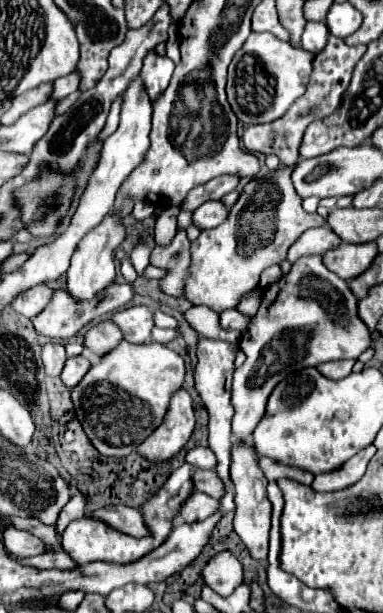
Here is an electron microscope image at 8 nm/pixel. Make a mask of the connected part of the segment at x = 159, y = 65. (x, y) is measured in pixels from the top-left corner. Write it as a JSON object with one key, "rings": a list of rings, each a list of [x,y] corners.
{"rings":[[[149,52],[149,56],[145,56],[140,76],[151,102],[155,102],[169,86],[169,80],[173,76],[173,68],[175,68],[175,64],[169,58],[161,58],[155,52]]]}

